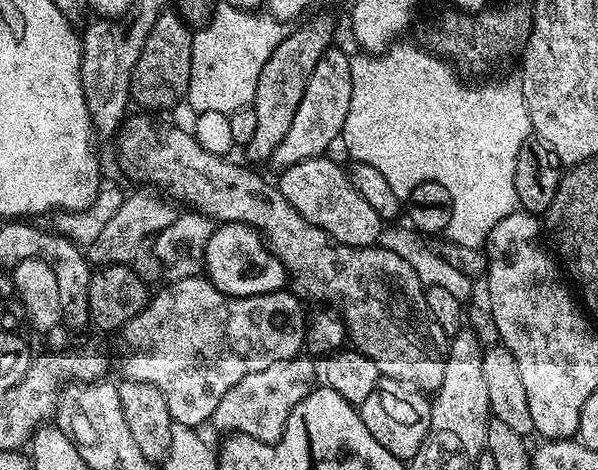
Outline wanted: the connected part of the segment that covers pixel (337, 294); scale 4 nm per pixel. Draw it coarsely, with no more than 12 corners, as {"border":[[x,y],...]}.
{"border":[[130,114],[138,184],[254,227],[385,379],[436,392],[450,336],[403,257],[352,247],[192,130]]}

